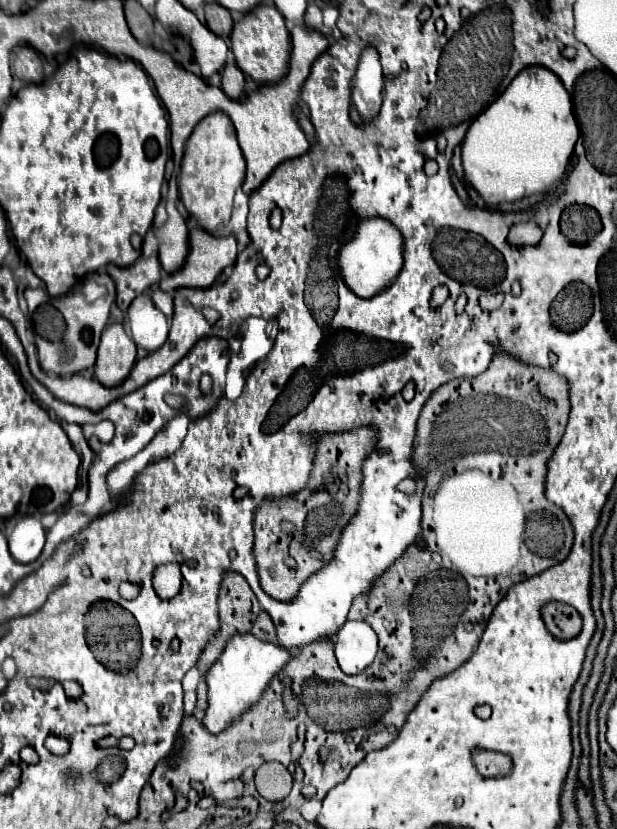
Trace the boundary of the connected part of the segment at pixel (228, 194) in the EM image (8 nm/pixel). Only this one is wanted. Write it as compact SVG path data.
M212 113L204 117L186 141L178 175L180 201L184 203L190 217L194 217L198 225L208 233L214 233L220 225L226 225L230 221L234 193L242 185L246 175L246 163L238 147L236 131L230 123L232 121L224 113Z

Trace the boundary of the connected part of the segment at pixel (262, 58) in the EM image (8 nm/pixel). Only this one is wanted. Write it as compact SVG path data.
M260 5L246 13L244 19L234 25L230 41L236 65L258 85L276 85L286 77L290 59L290 35L284 25L284 17L276 7Z

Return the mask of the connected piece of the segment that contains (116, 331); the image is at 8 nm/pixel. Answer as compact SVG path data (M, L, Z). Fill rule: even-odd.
M112 323L104 329L98 345L98 359L94 365L94 377L104 387L120 385L136 363L136 343L126 335L120 323Z

